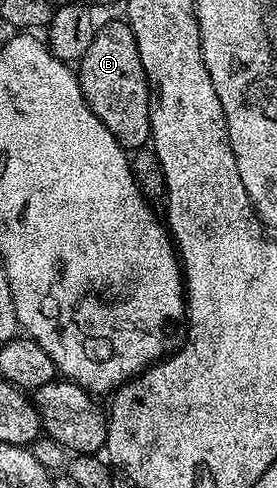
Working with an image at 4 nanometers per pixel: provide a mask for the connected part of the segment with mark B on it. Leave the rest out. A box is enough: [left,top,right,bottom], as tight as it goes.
[76,20,152,151]

